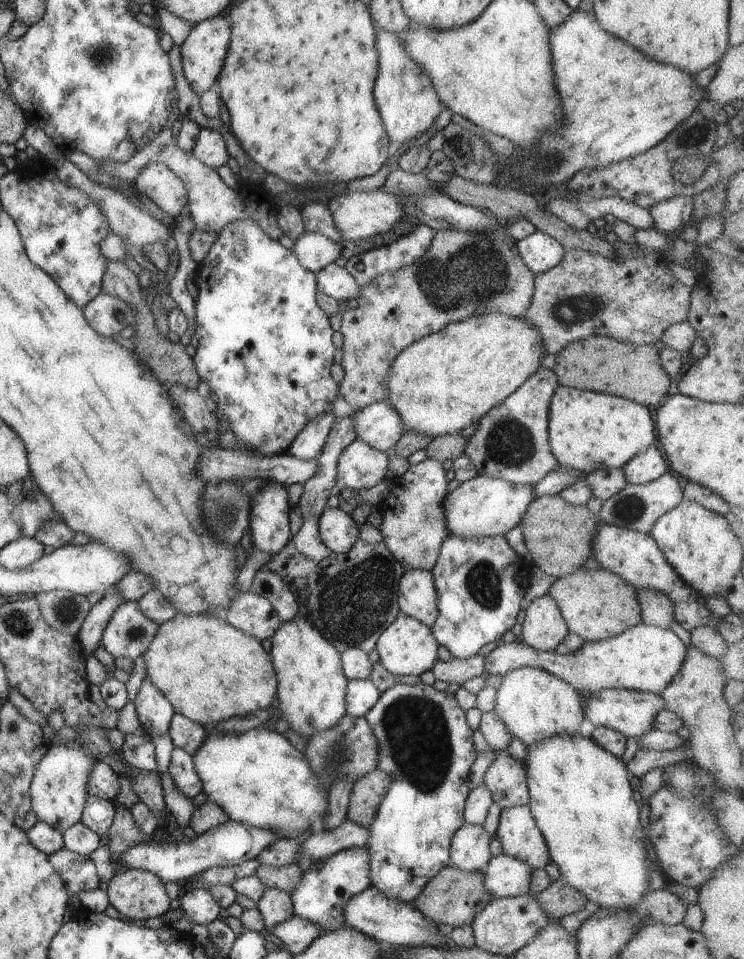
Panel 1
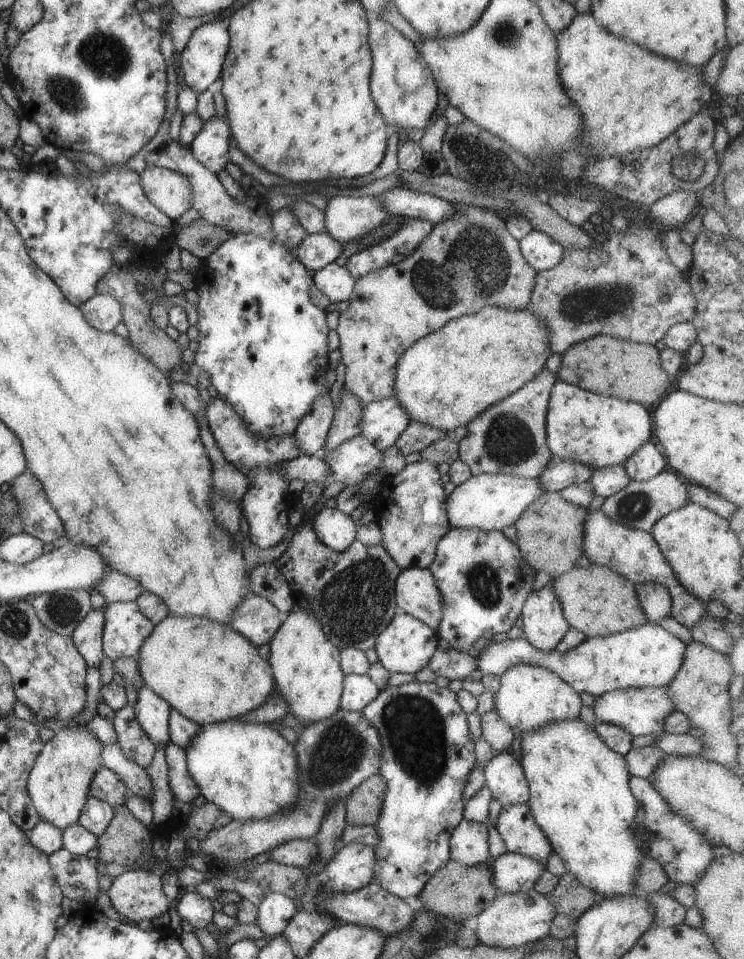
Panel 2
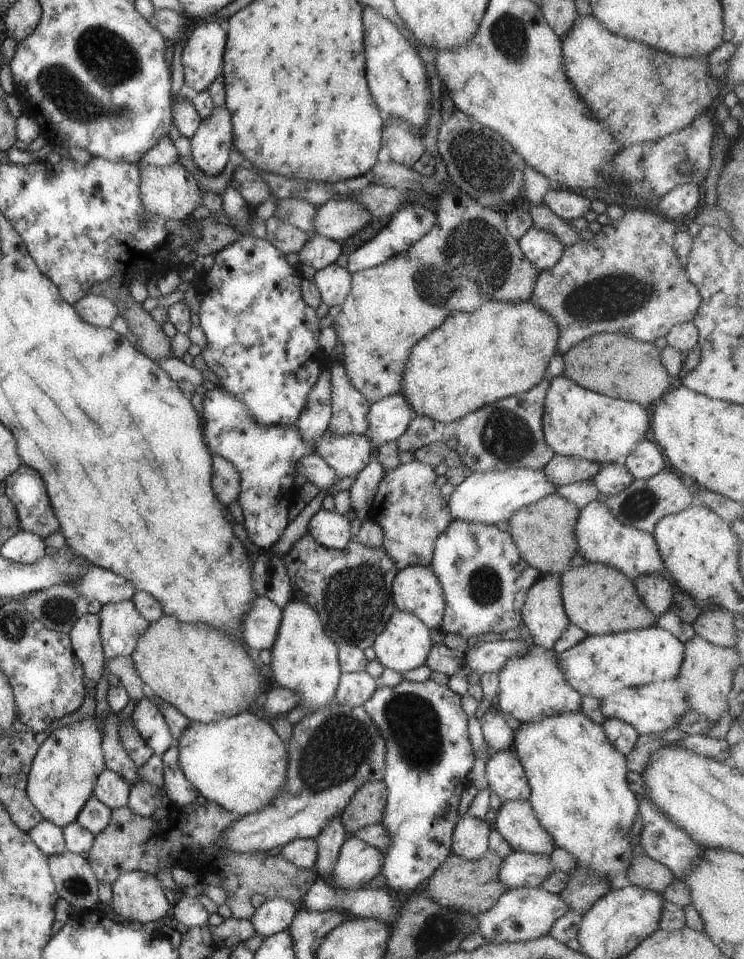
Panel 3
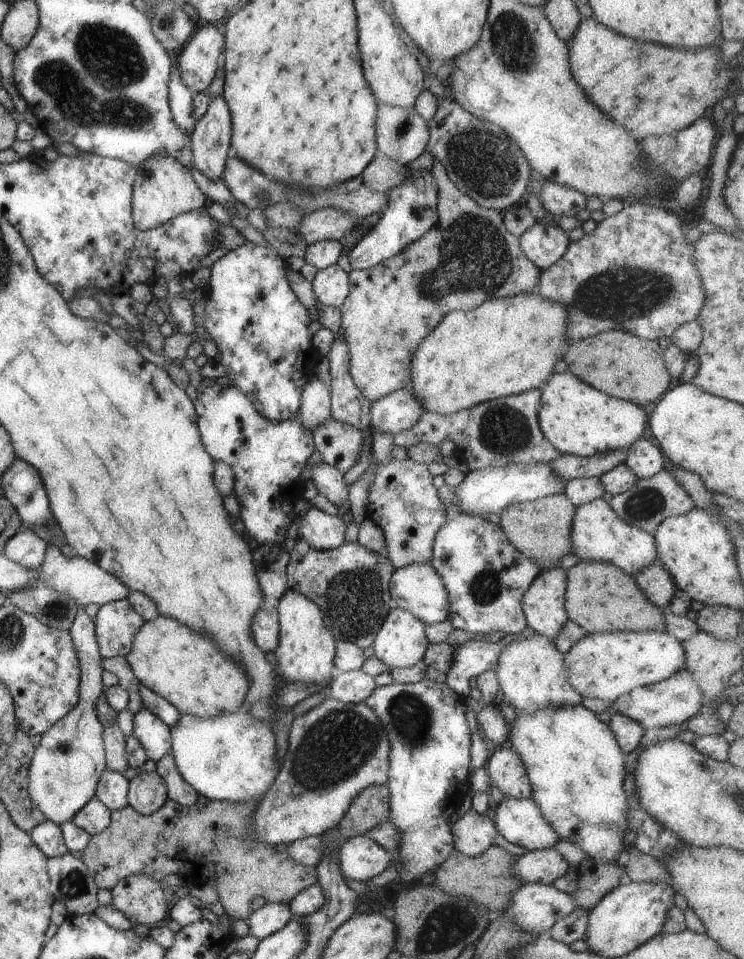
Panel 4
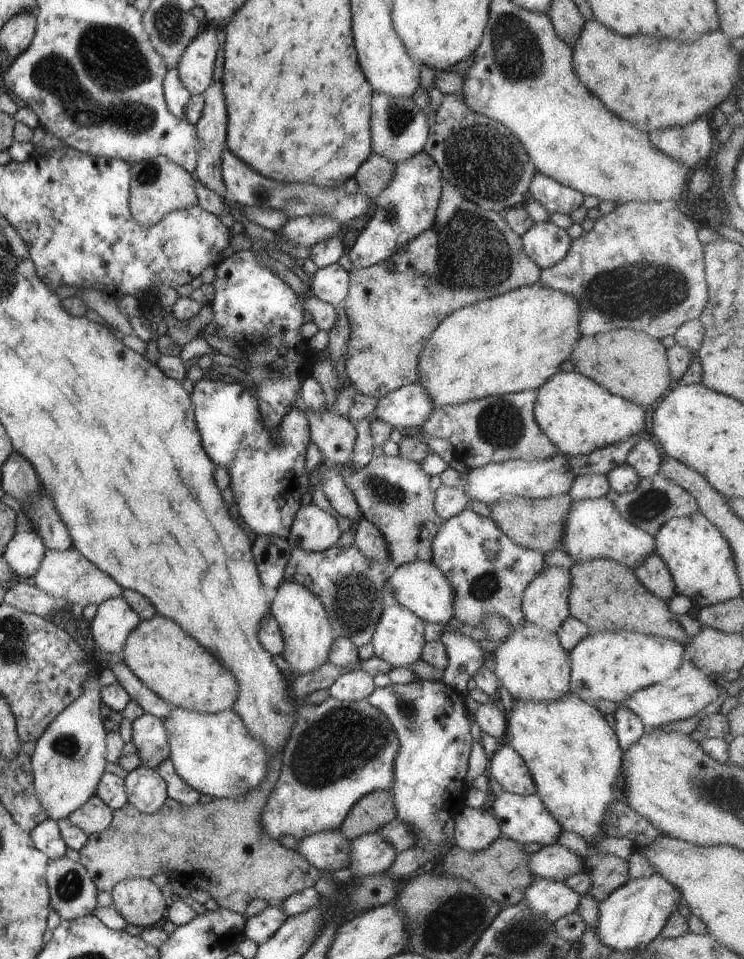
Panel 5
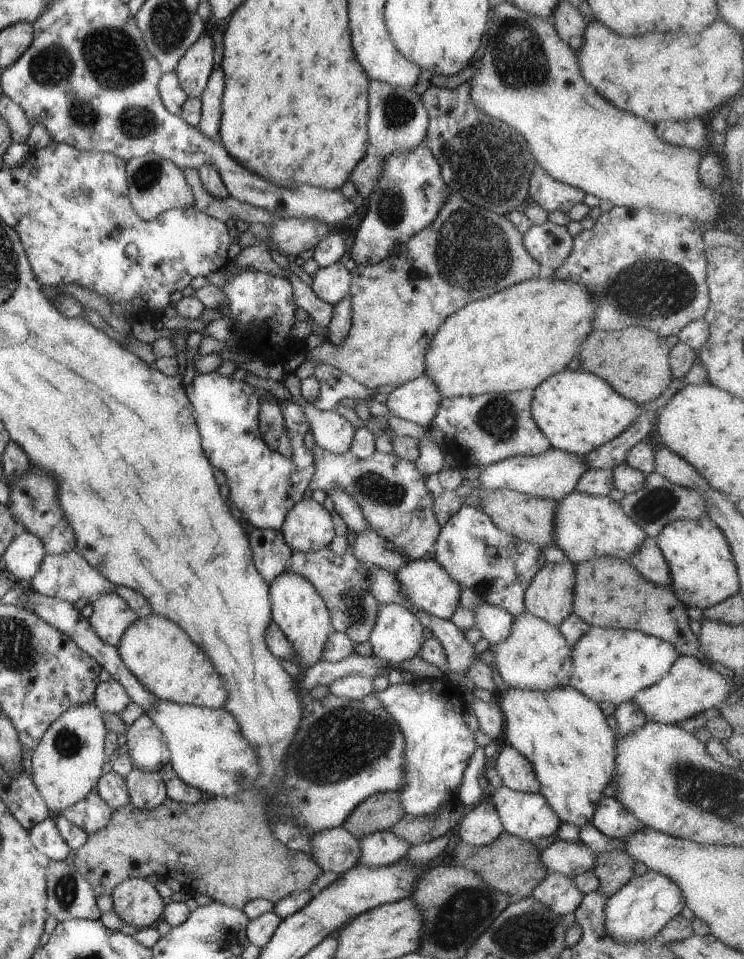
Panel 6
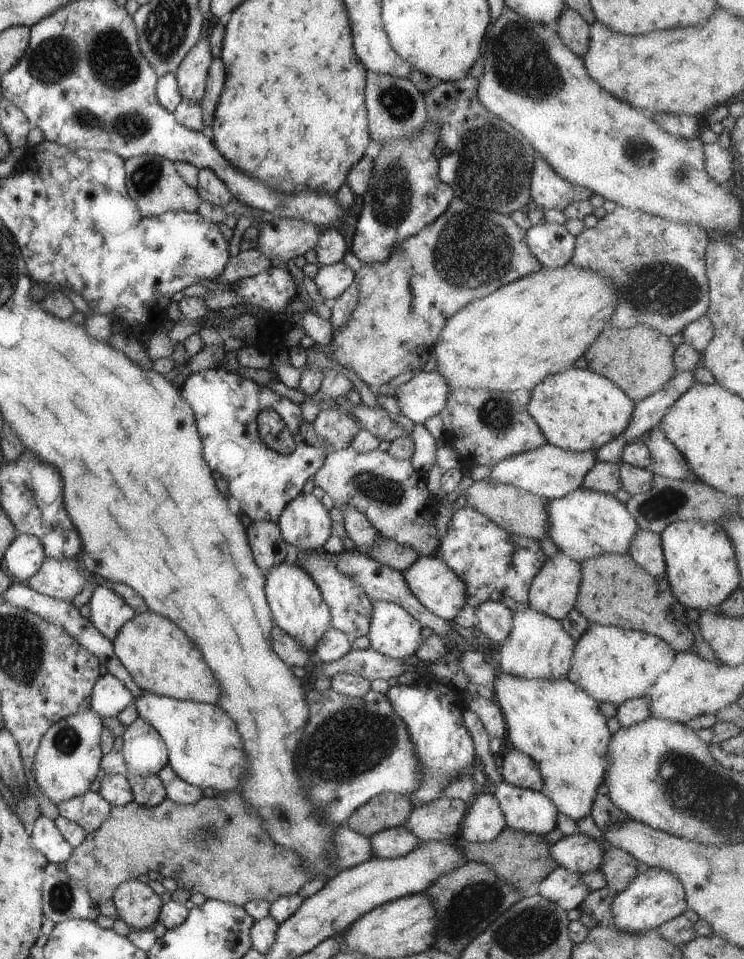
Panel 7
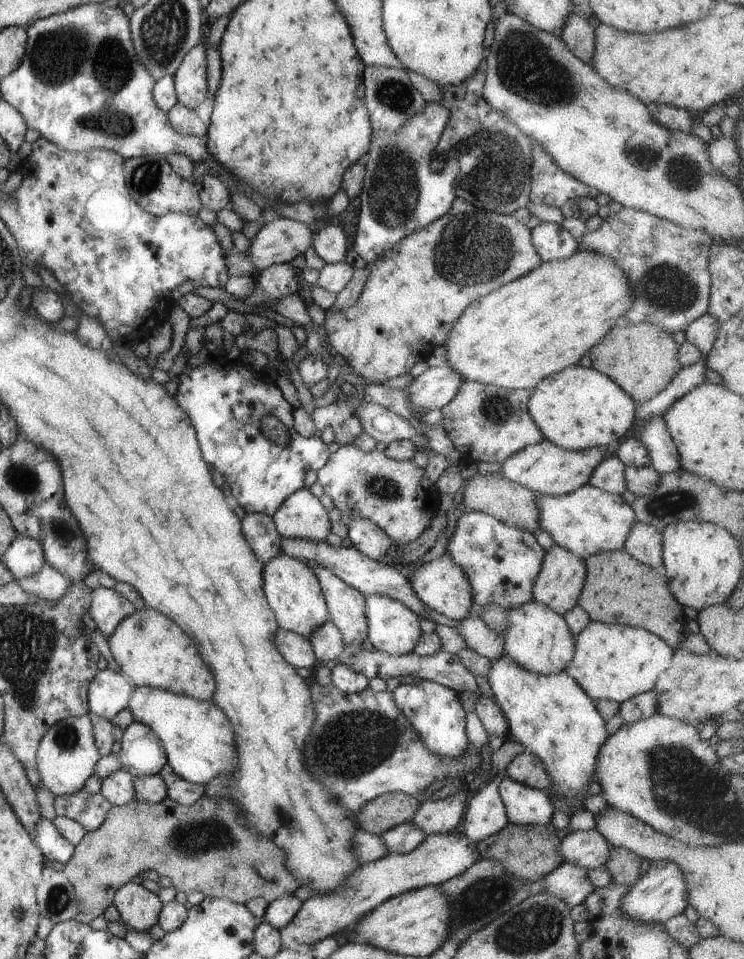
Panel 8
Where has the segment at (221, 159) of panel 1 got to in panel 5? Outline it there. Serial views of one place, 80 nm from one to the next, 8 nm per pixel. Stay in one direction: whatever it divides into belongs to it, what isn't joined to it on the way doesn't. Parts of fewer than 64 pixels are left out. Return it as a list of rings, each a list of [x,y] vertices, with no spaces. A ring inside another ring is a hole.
[[[213,81],[203,92],[202,96],[204,97],[205,103],[200,120],[195,124],[199,140],[199,153],[197,167],[195,168],[193,176],[206,186],[206,188],[209,188],[212,192],[222,197],[228,194],[221,175],[221,154],[222,151],[226,149],[228,117],[221,81]]]

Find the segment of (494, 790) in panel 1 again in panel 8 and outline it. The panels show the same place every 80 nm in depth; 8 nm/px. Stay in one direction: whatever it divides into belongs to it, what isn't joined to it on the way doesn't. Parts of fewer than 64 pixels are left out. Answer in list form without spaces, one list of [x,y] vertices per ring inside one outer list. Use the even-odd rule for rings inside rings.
[[[529,751],[512,759],[505,770],[505,776],[533,789],[544,791],[551,786],[551,776],[548,774],[545,764],[541,762],[539,756]]]

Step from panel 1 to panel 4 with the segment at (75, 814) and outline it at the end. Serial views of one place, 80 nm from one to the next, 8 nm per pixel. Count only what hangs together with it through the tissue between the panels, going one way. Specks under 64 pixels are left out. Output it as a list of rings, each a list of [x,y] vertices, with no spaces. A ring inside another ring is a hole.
[[[80,608],[68,632],[76,647],[81,668],[79,699],[67,715],[41,734],[40,744],[35,748],[29,766],[29,795],[47,820],[57,825],[71,821],[72,817],[88,804],[95,796],[103,772],[108,770],[103,739],[105,727],[100,723],[95,708],[104,690],[101,665],[103,658],[96,638],[95,618],[89,617],[83,608]]]

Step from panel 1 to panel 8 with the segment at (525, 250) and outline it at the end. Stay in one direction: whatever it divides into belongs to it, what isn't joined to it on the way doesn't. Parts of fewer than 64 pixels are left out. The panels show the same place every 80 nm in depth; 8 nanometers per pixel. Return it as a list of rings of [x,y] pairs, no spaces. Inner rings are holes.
[[[541,223],[531,230],[531,241],[543,261],[567,259],[579,250],[579,239],[574,238],[562,224]]]

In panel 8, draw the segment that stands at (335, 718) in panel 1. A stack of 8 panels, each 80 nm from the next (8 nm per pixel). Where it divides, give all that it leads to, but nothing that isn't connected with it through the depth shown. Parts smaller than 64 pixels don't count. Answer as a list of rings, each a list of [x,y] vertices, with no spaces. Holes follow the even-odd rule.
[[[284,554],[276,555],[263,564],[263,591],[270,608],[274,611],[280,629],[294,631],[309,638],[309,634],[315,628],[329,620],[329,610],[313,564]]]

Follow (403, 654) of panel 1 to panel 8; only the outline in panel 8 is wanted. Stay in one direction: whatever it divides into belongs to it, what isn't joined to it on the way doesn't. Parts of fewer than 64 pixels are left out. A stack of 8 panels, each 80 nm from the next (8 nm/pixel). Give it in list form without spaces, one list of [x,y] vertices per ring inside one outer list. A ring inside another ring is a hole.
[[[368,595],[365,600],[365,613],[368,627],[368,640],[378,651],[391,655],[412,652],[422,634],[419,616],[404,603],[389,596]]]

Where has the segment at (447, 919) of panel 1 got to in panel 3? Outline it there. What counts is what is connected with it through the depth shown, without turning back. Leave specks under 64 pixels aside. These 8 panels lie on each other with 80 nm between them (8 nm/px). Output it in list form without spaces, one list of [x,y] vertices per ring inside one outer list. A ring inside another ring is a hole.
[[[489,851],[478,860],[466,860],[457,854],[451,855],[431,874],[428,894],[442,906],[450,910],[460,909],[480,914],[491,909],[506,891],[510,890],[499,877],[503,858],[495,851]]]

